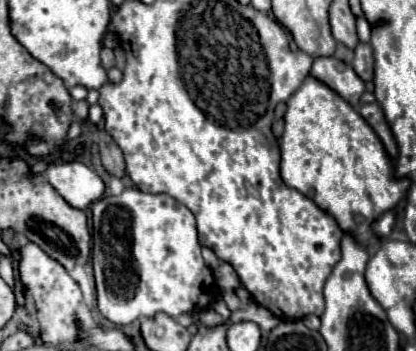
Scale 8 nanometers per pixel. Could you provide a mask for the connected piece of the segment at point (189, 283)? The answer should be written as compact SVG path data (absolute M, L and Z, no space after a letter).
M126 187L118 197L102 197L100 201L96 201L92 205L92 259L94 259L94 277L96 277L96 293L98 293L98 311L112 323L116 325L128 325L132 321L136 321L138 317L154 317L156 313L166 313L170 317L178 317L182 313L190 313L190 311L200 311L210 307L210 303L214 301L214 297L218 295L218 287L216 287L216 279L212 275L212 271L204 265L202 255L200 255L200 243L198 243L198 233L196 233L196 221L192 217L192 211L178 203L174 197L166 195L166 193L144 193L136 187Z

